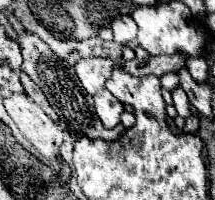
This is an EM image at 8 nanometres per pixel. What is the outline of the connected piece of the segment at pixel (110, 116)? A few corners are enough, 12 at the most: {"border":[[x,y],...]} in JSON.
{"border":[[107,89],[95,93],[95,113],[105,127],[115,127],[123,105]]}

